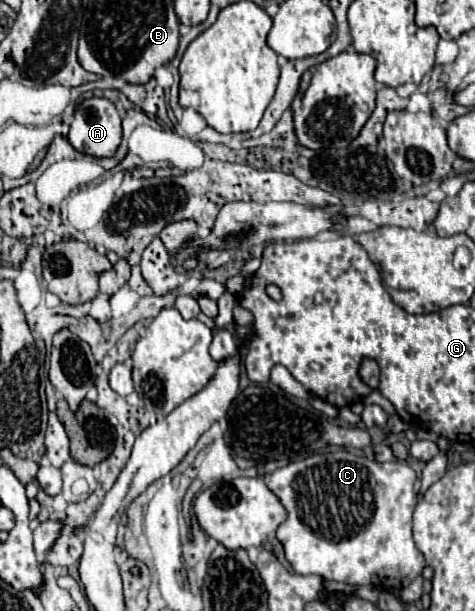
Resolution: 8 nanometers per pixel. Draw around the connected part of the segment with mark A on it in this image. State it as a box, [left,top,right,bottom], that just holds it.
[69,97,121,157]

